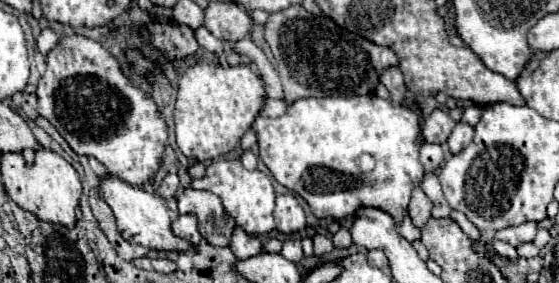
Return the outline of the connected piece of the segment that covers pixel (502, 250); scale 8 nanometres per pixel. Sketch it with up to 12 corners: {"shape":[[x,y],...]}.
{"shape":[[490,239],[500,255],[508,259],[518,257],[516,248],[504,241]]}

